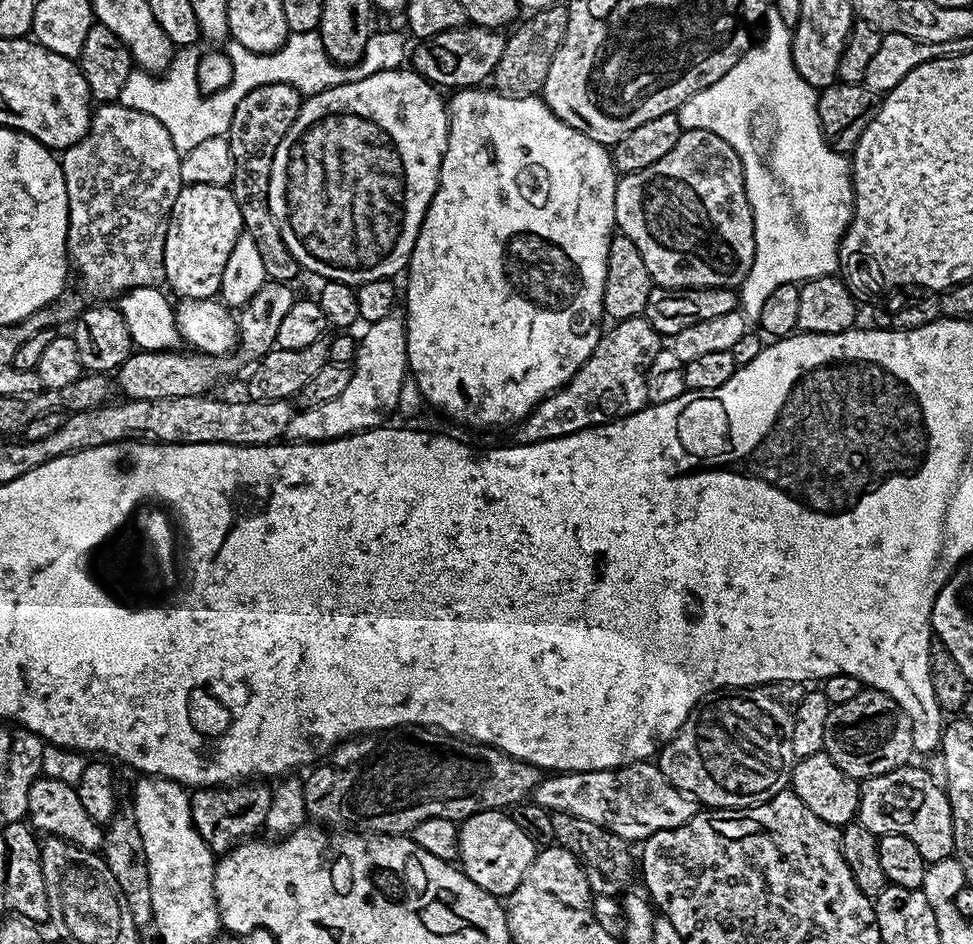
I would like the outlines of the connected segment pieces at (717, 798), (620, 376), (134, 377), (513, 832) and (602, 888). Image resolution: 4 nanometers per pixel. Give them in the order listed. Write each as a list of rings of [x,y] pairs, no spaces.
[[[800,682],[753,684],[751,688],[729,688],[715,698],[701,700],[675,736],[661,747],[658,767],[680,792],[709,809],[753,808],[756,804],[765,804],[785,791],[792,779],[792,765],[797,759],[792,749],[792,731],[796,706],[805,691],[805,685]]]
[[[643,316],[617,320],[611,327],[609,332],[601,335],[590,358],[586,358],[574,378],[547,396],[525,420],[515,425],[515,439],[519,443],[533,444],[539,440],[569,436],[587,428],[597,428],[599,424],[634,414],[648,404],[646,374],[650,370],[650,362],[654,362],[661,350],[662,337]]]
[[[169,350],[167,352],[133,351],[114,373],[123,394],[129,400],[161,400],[162,398],[186,398],[202,396],[213,391],[212,387],[231,370],[231,359],[207,356],[195,350]]]
[[[507,811],[476,812],[467,816],[459,825],[460,855],[459,867],[482,890],[486,890],[497,898],[507,898],[522,882],[522,874],[530,870],[530,862],[534,862],[538,845],[518,826],[514,826],[511,815]]]
[[[561,812],[552,813],[554,822],[554,841],[559,847],[570,850],[574,858],[584,867],[584,873],[588,879],[588,885],[591,886],[596,896],[615,896],[623,897],[629,891],[628,883],[634,876],[634,852],[631,852],[629,841],[623,840],[618,834],[606,830],[602,826],[594,826],[594,822],[586,822],[586,818],[574,818],[574,814],[562,814]]]

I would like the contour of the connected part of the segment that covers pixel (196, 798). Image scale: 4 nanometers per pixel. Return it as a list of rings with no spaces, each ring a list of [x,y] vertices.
[[[240,782],[235,786],[198,788],[191,793],[192,821],[213,853],[226,853],[237,844],[255,837],[264,828],[273,791],[269,785],[264,784],[267,783]]]

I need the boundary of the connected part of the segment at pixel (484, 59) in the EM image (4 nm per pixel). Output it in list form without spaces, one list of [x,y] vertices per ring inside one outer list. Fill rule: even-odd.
[[[451,28],[433,36],[427,42],[417,43],[417,48],[413,52],[411,49],[410,52],[410,68],[440,90],[474,88],[483,85],[498,66],[498,58],[502,58],[505,39],[505,33],[494,28]]]

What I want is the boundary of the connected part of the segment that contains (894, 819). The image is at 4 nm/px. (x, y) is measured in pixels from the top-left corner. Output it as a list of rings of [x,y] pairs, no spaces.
[[[923,766],[912,767],[895,768],[861,783],[860,805],[856,811],[858,822],[878,838],[891,832],[910,838],[924,860],[937,864],[949,859],[956,846],[948,794],[933,785]]]

